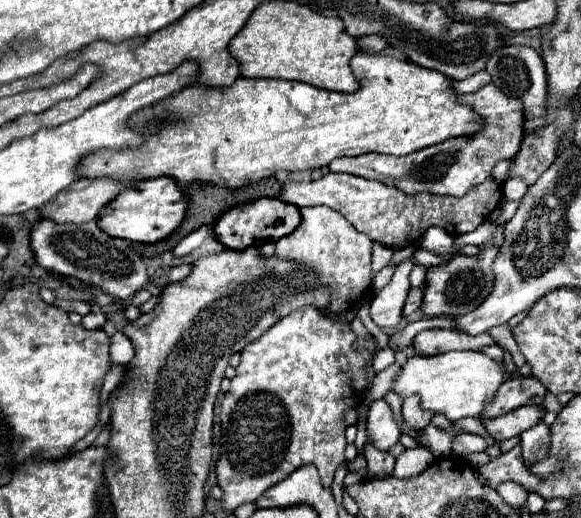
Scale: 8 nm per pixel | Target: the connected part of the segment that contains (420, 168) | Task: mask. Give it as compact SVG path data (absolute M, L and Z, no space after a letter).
M487 84L485 88L473 94L463 94L461 102L469 104L475 112L479 112L483 116L483 122L489 122L489 128L483 128L475 136L449 138L439 146L429 146L407 156L389 156L371 152L361 156L335 158L329 164L329 170L347 172L361 178L373 178L383 182L385 186L395 186L411 196L421 192L439 196L463 196L467 190L471 190L473 186L481 184L487 176L491 176L491 170L499 160L509 160L517 154L523 134L523 102L505 96L495 84Z

